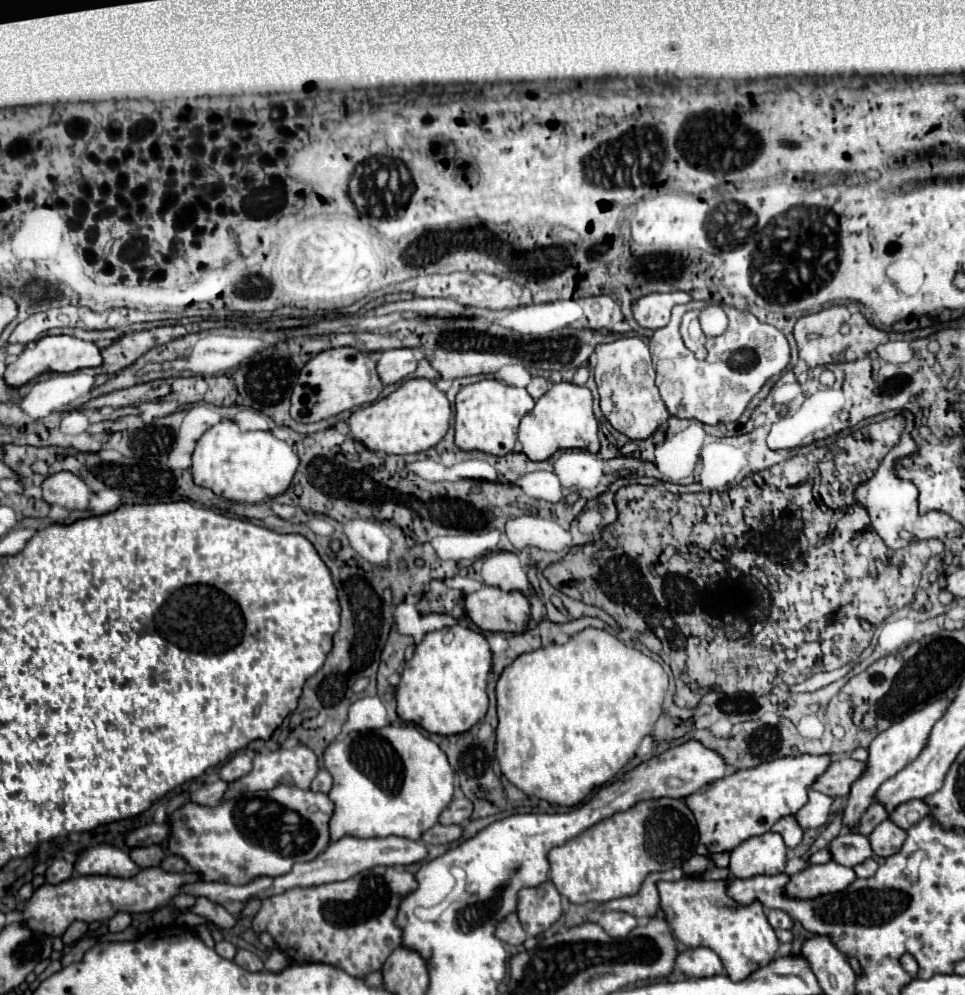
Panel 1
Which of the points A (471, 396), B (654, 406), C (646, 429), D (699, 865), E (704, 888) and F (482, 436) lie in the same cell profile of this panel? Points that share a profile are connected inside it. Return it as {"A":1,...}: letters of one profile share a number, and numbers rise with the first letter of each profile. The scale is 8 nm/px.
{"A":1,"B":2,"C":2,"D":3,"E":4,"F":1}

